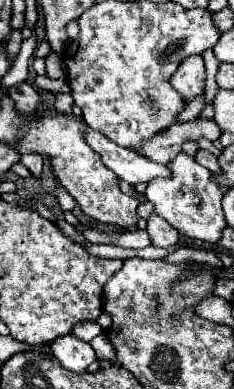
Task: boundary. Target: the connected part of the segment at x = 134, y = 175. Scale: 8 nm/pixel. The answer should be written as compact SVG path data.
M89 126L83 128L83 138L103 158L103 164L131 186L137 182L149 182L151 178L169 174L169 170L163 164L157 164L153 160L139 156L133 150L117 146L107 136Z

